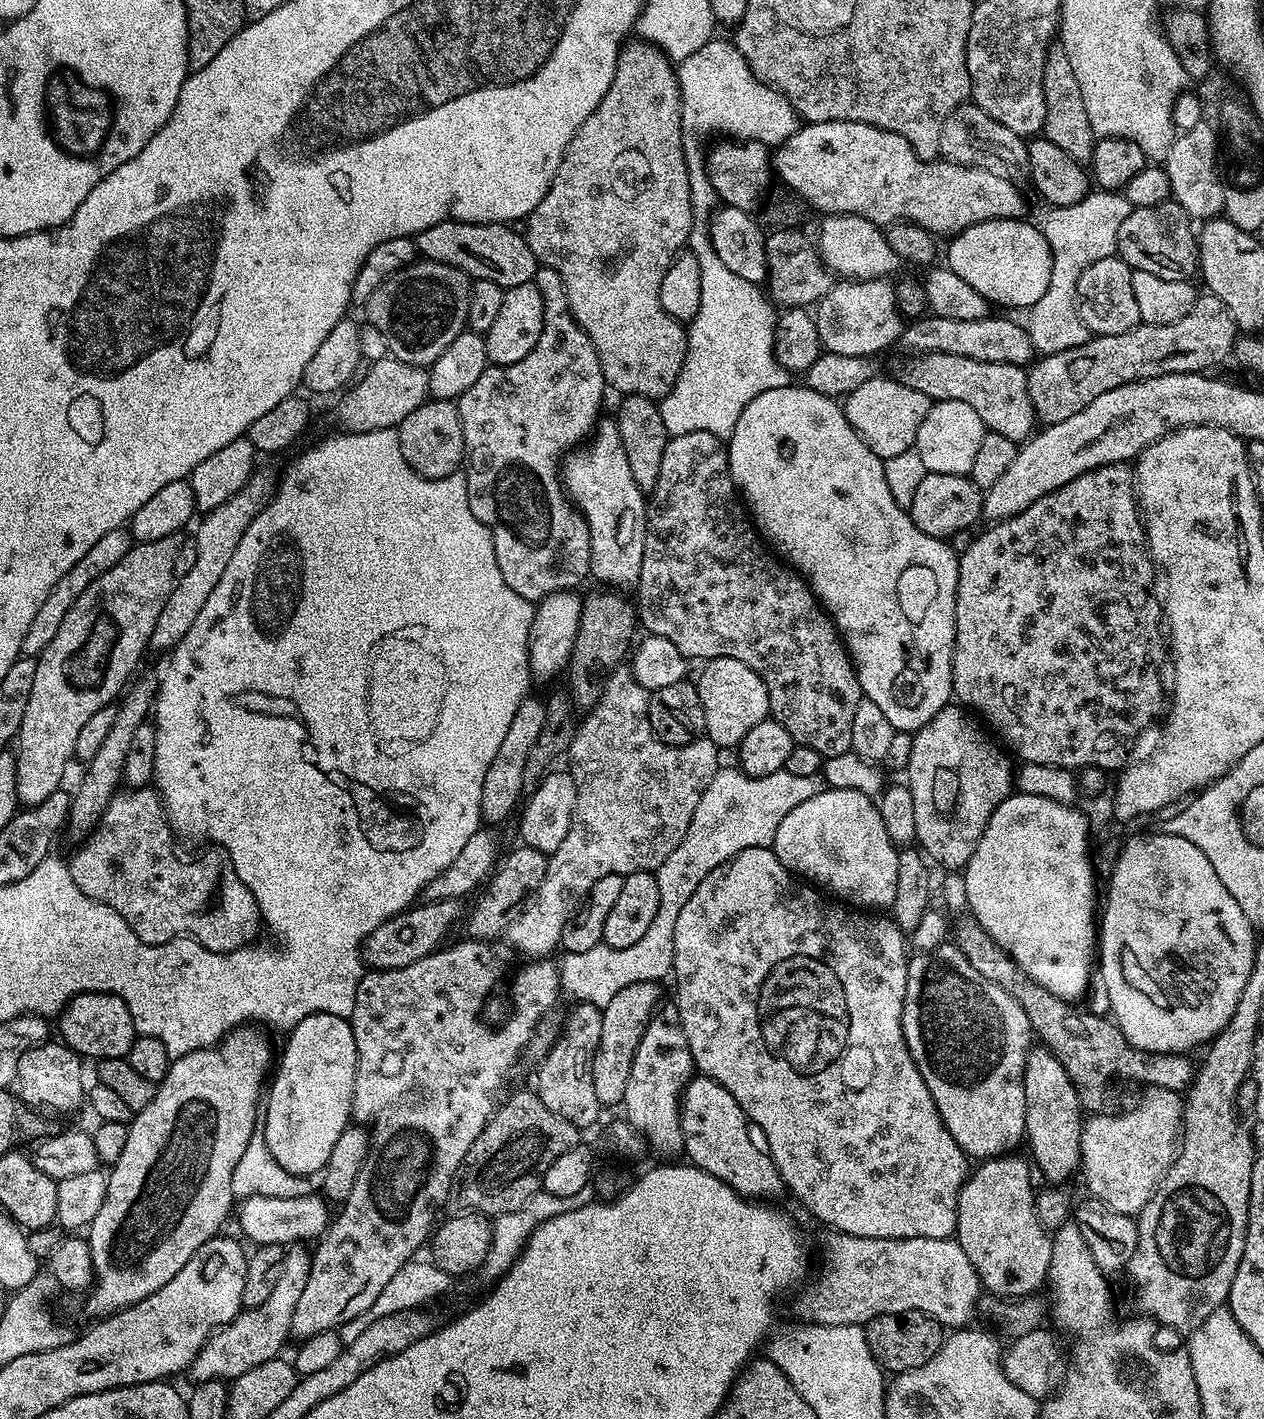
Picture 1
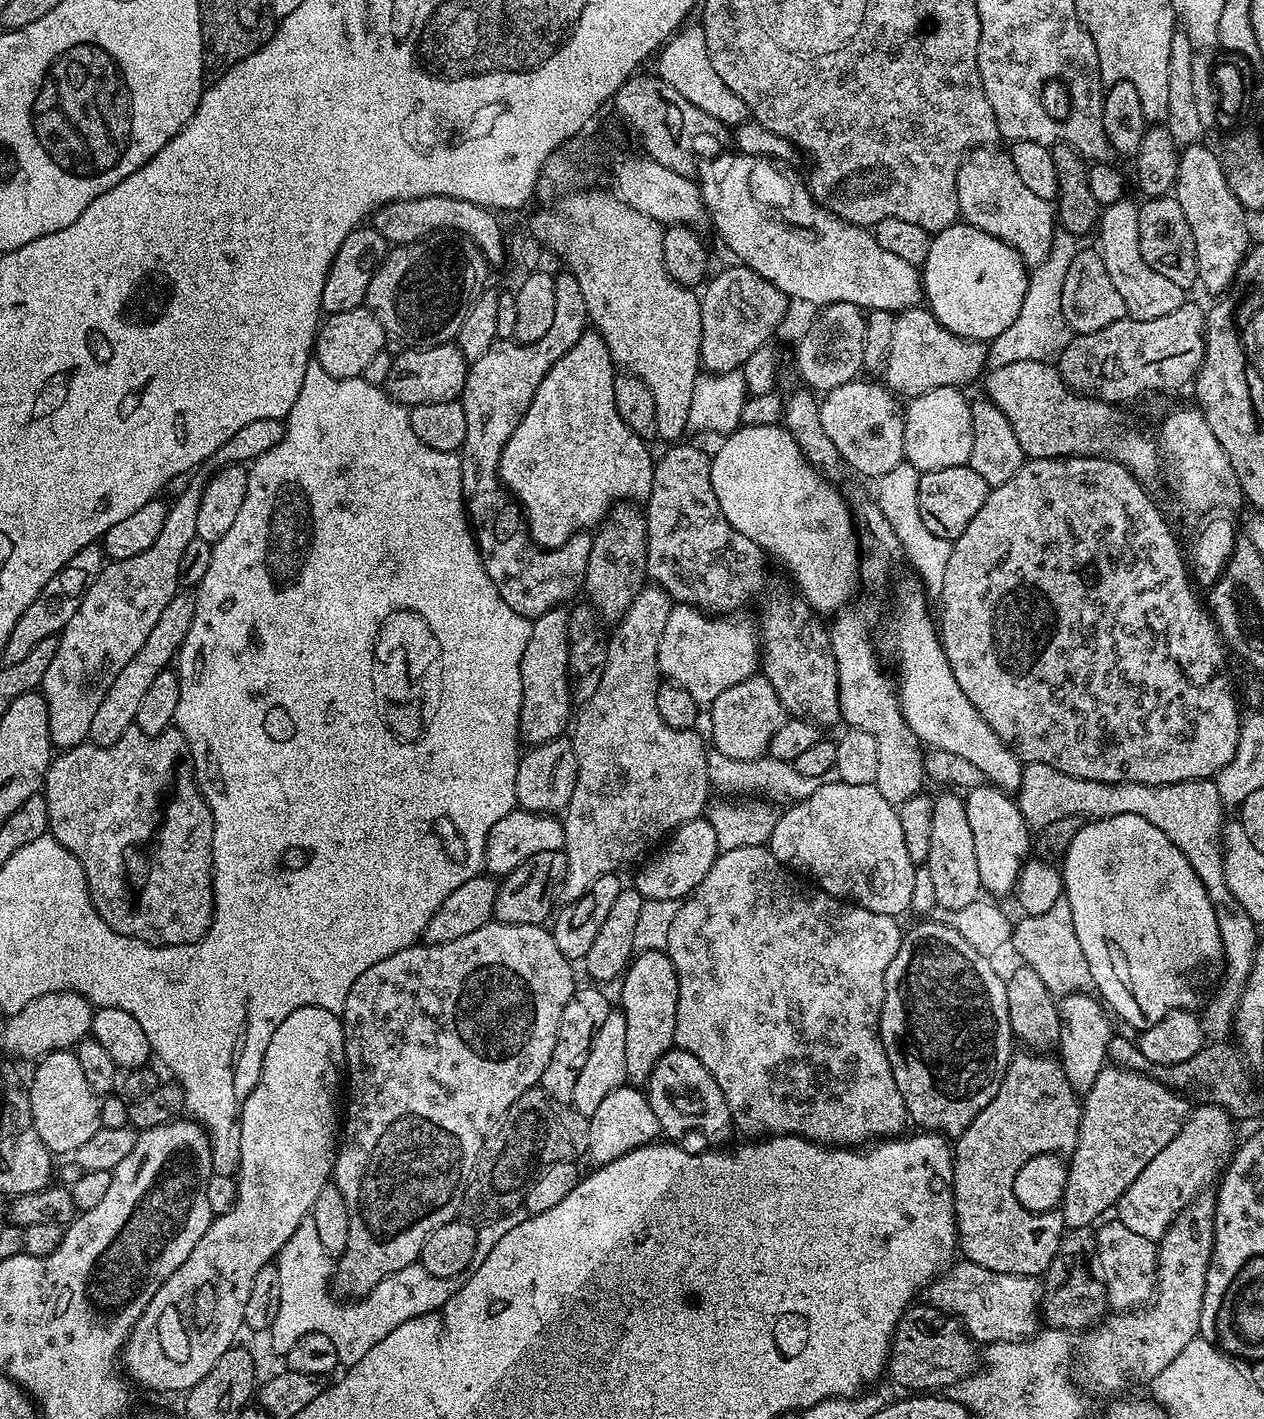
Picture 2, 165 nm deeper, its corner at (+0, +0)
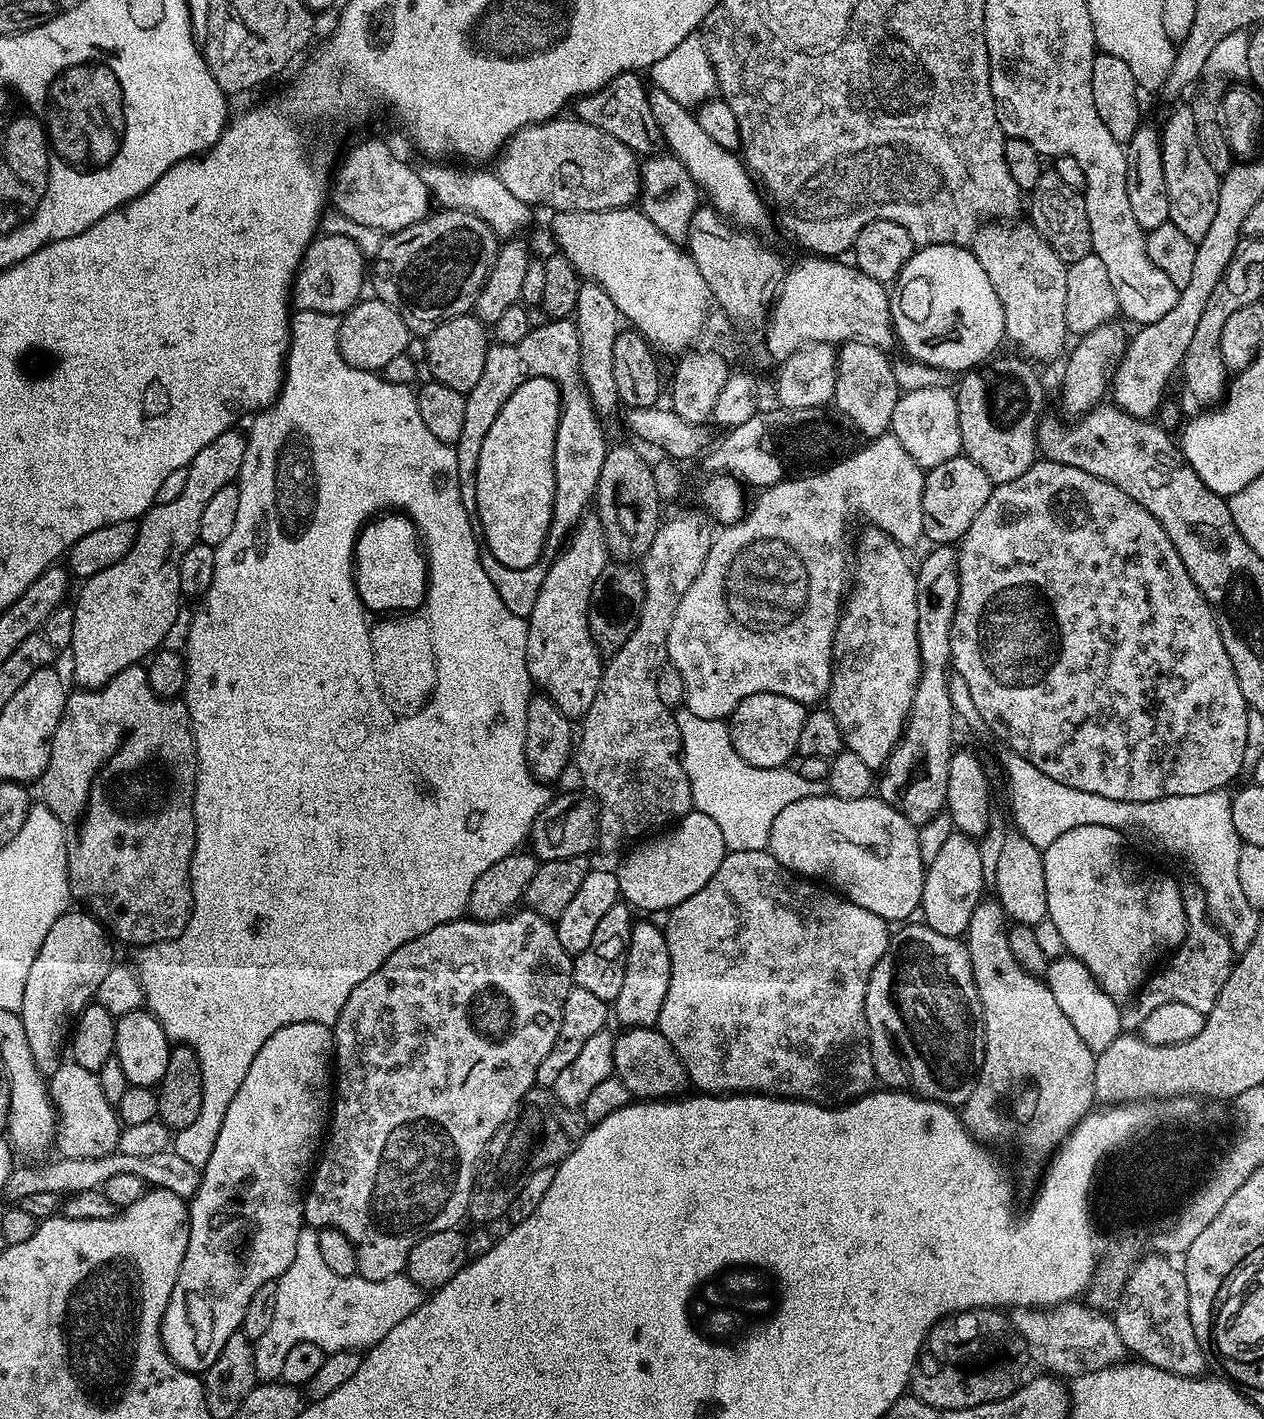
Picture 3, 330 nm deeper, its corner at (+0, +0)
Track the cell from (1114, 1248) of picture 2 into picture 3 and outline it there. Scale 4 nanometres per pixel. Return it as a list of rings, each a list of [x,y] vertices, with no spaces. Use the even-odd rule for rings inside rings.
[[[1146,1254],[1136,1263],[1114,1313],[1118,1338],[1137,1361],[1170,1374],[1203,1377],[1206,1353],[1190,1322],[1186,1278],[1172,1264],[1169,1257],[1159,1254]]]

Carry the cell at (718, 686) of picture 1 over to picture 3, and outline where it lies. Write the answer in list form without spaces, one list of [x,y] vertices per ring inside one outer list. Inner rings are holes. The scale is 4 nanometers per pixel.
[[[750,694],[738,702],[726,723],[730,730],[730,738],[734,742],[734,750],[742,754],[746,762],[755,768],[783,768],[789,763],[791,756],[797,755],[798,738],[802,734],[802,722],[806,722],[809,709],[805,705],[794,702],[794,698],[786,698],[782,694]]]

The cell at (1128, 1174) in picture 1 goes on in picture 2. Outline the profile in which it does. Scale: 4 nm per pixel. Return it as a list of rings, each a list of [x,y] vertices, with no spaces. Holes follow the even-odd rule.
[[[1204,1102],[1202,1104],[1201,1108],[1193,1107],[1191,1109],[1188,1120],[1180,1128],[1180,1133],[1162,1151],[1154,1154],[1154,1158],[1146,1166],[1146,1170],[1142,1170],[1142,1174],[1138,1174],[1138,1178],[1134,1178],[1134,1182],[1130,1182],[1130,1186],[1121,1194],[1120,1200],[1116,1204],[1115,1219],[1120,1220],[1122,1226],[1134,1230],[1134,1234],[1142,1234],[1142,1238],[1150,1238],[1159,1242],[1174,1222],[1177,1214],[1205,1191],[1212,1179],[1213,1183],[1218,1174],[1223,1173],[1234,1151],[1234,1143],[1232,1144],[1234,1120],[1228,1115],[1227,1109],[1214,1103]]]

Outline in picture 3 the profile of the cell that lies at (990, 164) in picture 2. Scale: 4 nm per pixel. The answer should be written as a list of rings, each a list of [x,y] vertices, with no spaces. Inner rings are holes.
[[[1016,222],[981,224],[970,247],[978,262],[982,262],[982,270],[990,277],[998,302],[1002,302],[1005,337],[1013,340],[1021,348],[1019,351],[1026,352],[1024,354],[1033,361],[1052,360],[1060,351],[1065,351],[1064,339],[1070,336],[1066,326],[1068,265],[1050,250],[1050,242],[1038,234],[1033,224],[1012,223]]]

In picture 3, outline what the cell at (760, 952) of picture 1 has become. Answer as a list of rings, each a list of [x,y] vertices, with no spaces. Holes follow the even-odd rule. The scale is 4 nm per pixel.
[[[742,850],[728,852],[718,870],[714,871],[714,876],[696,894],[668,912],[668,927],[664,929],[664,937],[672,965],[670,990],[666,990],[666,1002],[662,1002],[658,1027],[666,1042],[674,1046],[682,1066],[686,1066],[689,1081],[695,1087],[697,1084],[701,1093],[759,1092],[762,1096],[782,1096],[789,1100],[810,1100],[813,1104],[839,1106],[873,1091],[877,1078],[868,1045],[864,999],[870,974],[888,949],[889,921],[878,918],[878,914],[870,914],[870,910],[862,910],[862,906],[845,900],[831,887],[821,886],[793,872],[791,868],[782,866],[767,850]]]

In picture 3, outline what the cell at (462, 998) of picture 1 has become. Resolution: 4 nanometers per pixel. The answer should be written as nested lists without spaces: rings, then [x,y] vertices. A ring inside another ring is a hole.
[[[516,910],[507,916],[503,916],[500,920],[461,918],[446,922],[442,926],[434,926],[434,930],[406,942],[406,946],[398,946],[398,950],[394,950],[394,954],[390,954],[390,958],[386,958],[386,962],[382,962],[382,966],[378,966],[378,970],[374,970],[374,974],[370,974],[370,978],[366,978],[366,982],[358,982],[358,986],[354,986],[350,998],[346,998],[346,1006],[342,1006],[342,1014],[338,1014],[334,1025],[334,1099],[330,1109],[330,1131],[327,1133],[322,1155],[311,1173],[310,1183],[307,1185],[302,1199],[305,1225],[331,1226],[342,1230],[342,1234],[346,1234],[346,1238],[350,1238],[350,1242],[354,1246],[354,1254],[358,1254],[359,1275],[365,1276],[368,1280],[381,1280],[382,1278],[401,1275],[407,1269],[408,1255],[410,1250],[414,1250],[416,1243],[438,1230],[457,1227],[461,1223],[459,1220],[468,1216],[468,1203],[472,1197],[472,1183],[476,1180],[478,1161],[483,1157],[485,1146],[490,1142],[492,1135],[512,1117],[516,1107],[524,1101],[524,1096],[536,1084],[538,1066],[542,1066],[542,1058],[546,1058],[546,1054],[550,1054],[554,1042],[558,1038],[558,1030],[562,1026],[562,1006],[566,1006],[566,998],[574,987],[572,962],[573,957],[569,956],[566,950],[562,950],[562,942],[558,942],[558,934],[553,921],[542,918],[536,912]]]

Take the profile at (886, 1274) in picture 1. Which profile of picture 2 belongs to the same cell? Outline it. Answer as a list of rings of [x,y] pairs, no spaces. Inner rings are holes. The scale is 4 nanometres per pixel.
[[[961,1259],[928,1285],[926,1300],[940,1312],[956,1317],[973,1341],[987,1346],[1009,1344],[1012,1340],[1026,1340],[1036,1335],[1042,1320],[1041,1291],[1041,1281],[1035,1276],[1002,1274],[998,1270],[986,1270],[986,1266]]]

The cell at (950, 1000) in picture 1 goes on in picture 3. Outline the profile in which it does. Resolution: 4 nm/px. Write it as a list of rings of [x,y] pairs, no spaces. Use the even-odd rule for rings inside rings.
[[[908,922],[897,928],[900,929],[891,933],[886,954],[882,954],[870,974],[864,999],[868,1045],[877,1081],[892,1090],[909,1088],[923,1100],[962,1106],[974,1090],[984,1061],[982,1006],[978,1002],[978,986],[974,986],[967,943],[954,936],[938,934],[938,930],[930,930],[926,923]]]

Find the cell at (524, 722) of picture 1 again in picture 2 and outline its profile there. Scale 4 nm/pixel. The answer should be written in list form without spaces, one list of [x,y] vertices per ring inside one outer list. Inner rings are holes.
[[[563,607],[551,608],[531,621],[532,633],[526,640],[526,654],[522,654],[522,710],[520,711],[520,739],[529,747],[559,740],[569,731],[574,716],[572,686],[568,682],[568,612]]]

